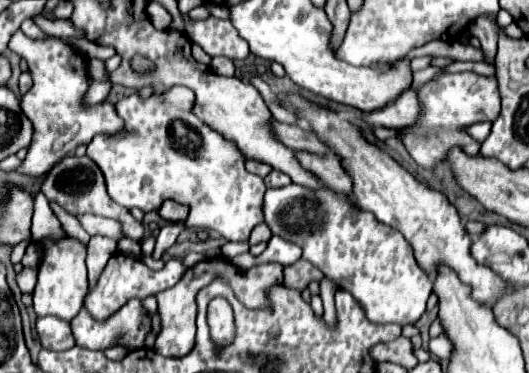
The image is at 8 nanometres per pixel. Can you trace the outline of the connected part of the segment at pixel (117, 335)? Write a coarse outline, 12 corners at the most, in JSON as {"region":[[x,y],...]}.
{"region":[[134,298],[106,320],[72,318],[88,350],[146,346],[152,318]]}

